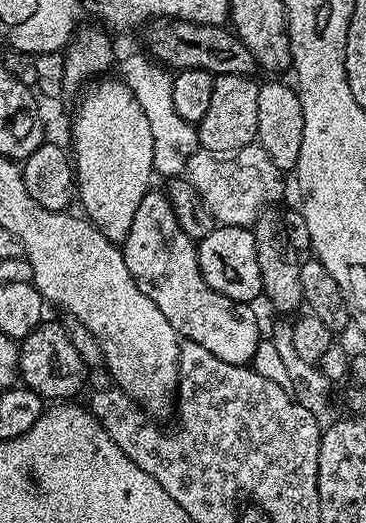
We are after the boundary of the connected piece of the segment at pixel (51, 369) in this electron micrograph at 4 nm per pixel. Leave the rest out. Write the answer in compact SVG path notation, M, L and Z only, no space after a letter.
M42 322L19 343L19 379L26 387L39 393L46 401L69 401L81 391L85 383L87 368L79 353L75 353L75 345L67 337L64 326L60 322Z

